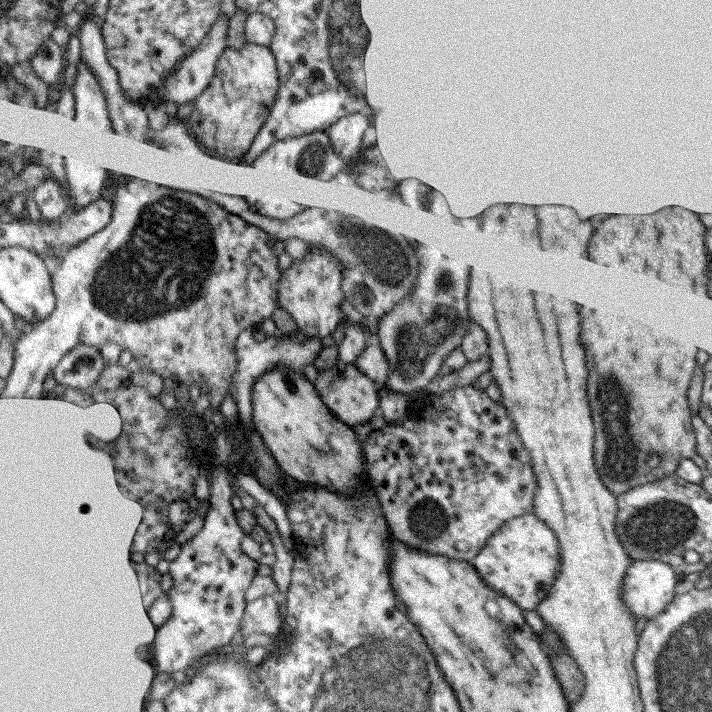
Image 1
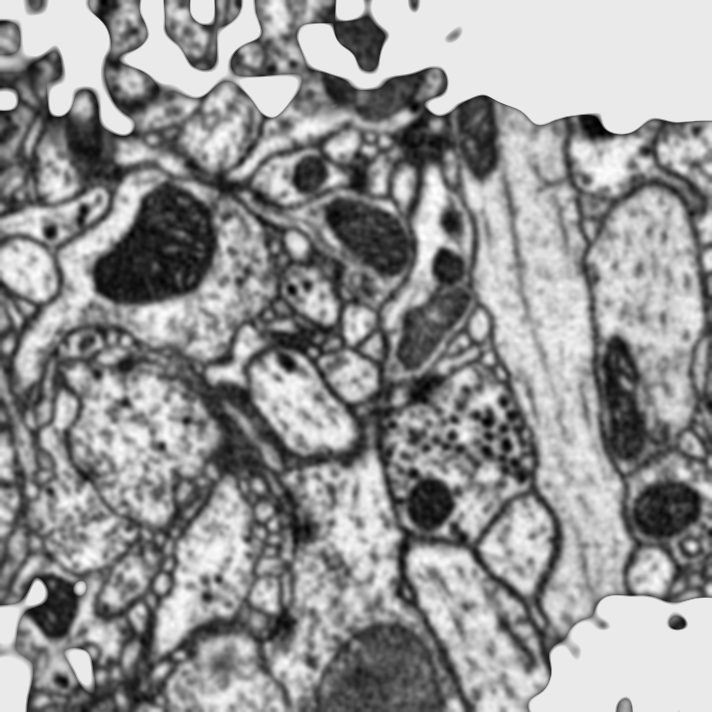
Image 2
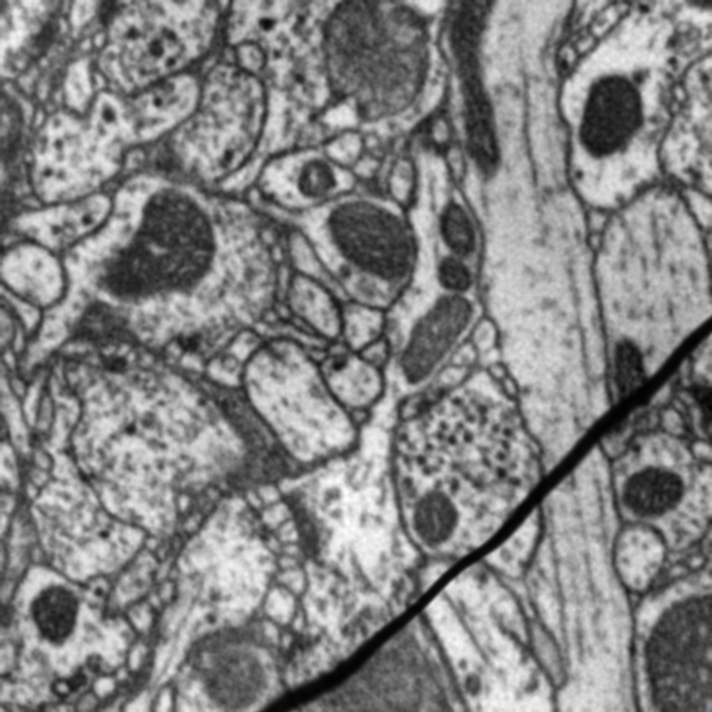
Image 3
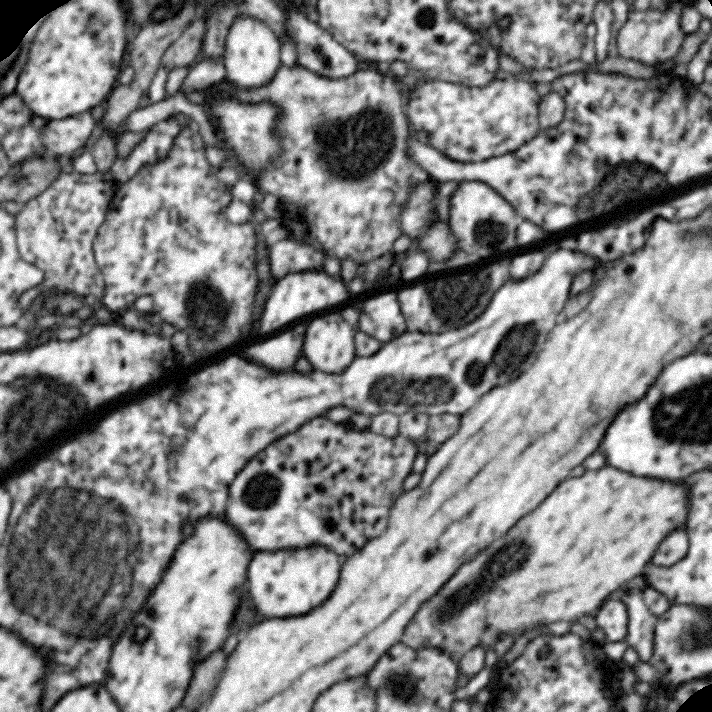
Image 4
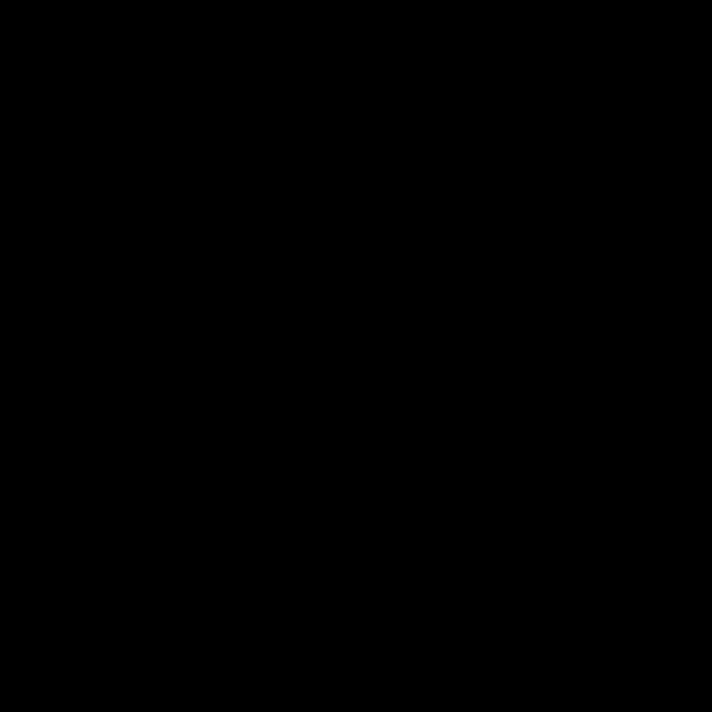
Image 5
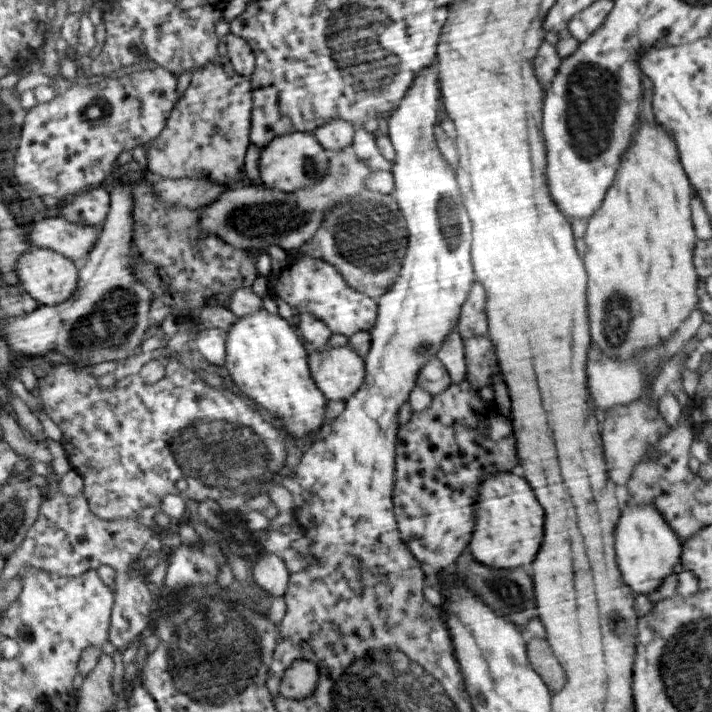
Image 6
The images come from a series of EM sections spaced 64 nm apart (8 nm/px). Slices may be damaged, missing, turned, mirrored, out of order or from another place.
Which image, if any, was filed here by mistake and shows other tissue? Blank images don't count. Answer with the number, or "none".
none

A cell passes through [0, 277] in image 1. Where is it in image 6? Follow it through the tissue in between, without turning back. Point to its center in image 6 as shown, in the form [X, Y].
[50, 278]

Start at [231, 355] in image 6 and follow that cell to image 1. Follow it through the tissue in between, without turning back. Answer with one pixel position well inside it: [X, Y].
[309, 445]

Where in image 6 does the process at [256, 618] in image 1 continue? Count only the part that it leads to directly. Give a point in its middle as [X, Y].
[271, 574]

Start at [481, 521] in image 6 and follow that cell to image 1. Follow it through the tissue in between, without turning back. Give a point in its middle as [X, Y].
[520, 560]

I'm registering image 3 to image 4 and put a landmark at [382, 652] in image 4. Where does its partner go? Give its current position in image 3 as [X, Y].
[609, 484]

